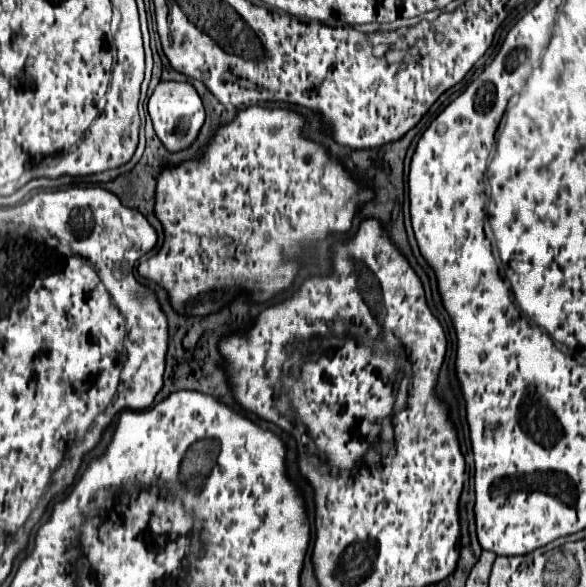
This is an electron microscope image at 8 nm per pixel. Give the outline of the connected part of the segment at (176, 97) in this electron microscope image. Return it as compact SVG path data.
M159 82L153 96L149 98L149 116L153 120L153 126L161 144L169 152L179 152L189 148L191 142L197 140L199 130L205 122L205 110L203 110L201 98L197 90L187 82Z

